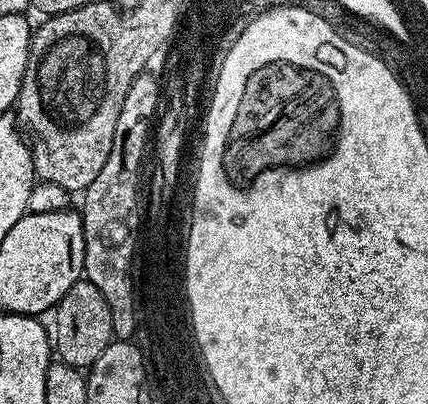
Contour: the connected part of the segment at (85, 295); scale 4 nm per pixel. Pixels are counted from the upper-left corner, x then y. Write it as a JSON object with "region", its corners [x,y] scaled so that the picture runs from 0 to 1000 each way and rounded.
{"region":[[[180,693],[143,733],[124,770],[124,866],[136,894],[152,906],[208,911],[245,871],[245,861],[264,842],[264,795],[257,790],[257,757],[245,748],[224,705],[201,693]]]}

